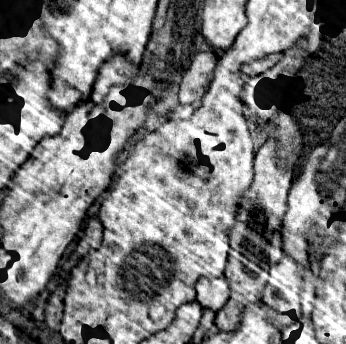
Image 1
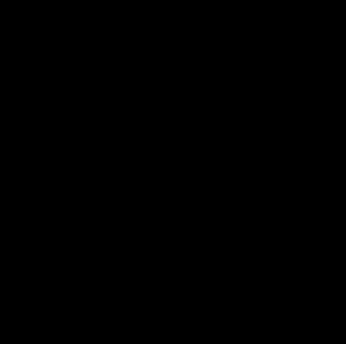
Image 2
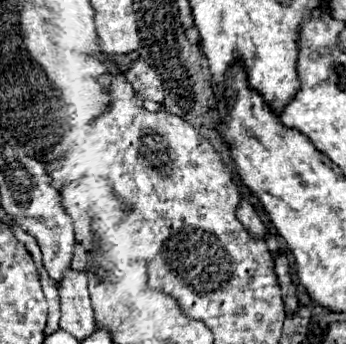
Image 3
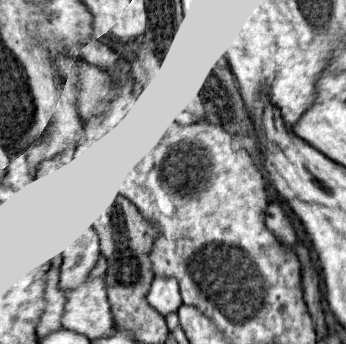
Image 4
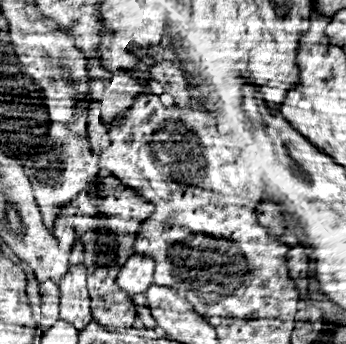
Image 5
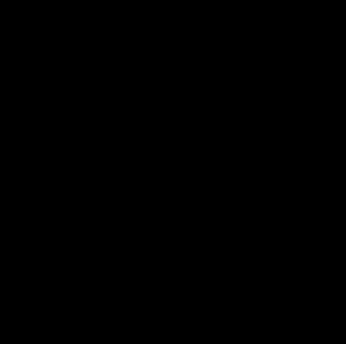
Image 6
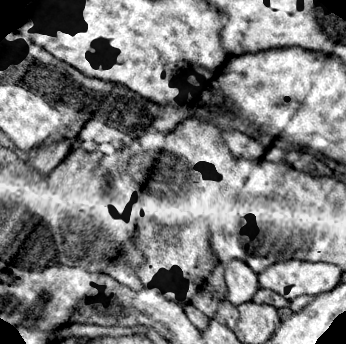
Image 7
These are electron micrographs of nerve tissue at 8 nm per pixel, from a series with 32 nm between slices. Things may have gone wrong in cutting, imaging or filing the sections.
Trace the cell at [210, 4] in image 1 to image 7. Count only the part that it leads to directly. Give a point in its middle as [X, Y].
[19, 112]

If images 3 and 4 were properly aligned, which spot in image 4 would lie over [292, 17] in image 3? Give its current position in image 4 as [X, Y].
[324, 36]

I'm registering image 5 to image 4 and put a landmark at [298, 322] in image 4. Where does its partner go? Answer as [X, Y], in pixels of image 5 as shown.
[278, 294]

